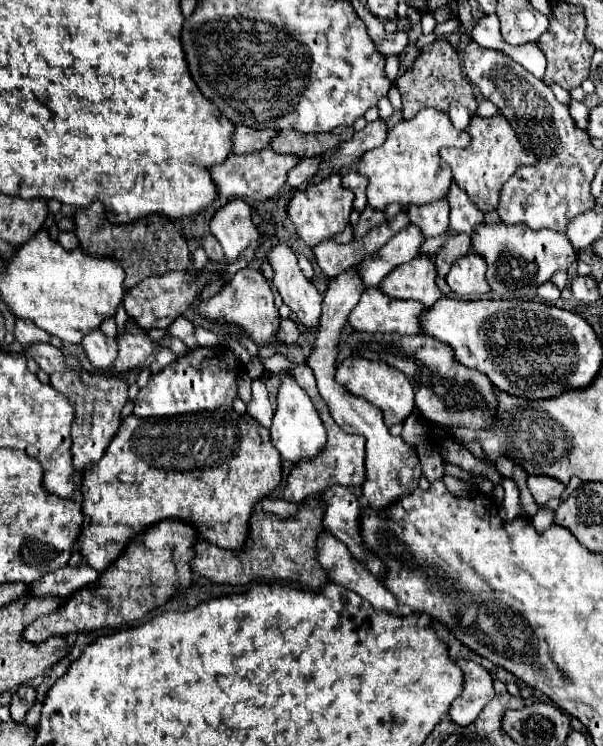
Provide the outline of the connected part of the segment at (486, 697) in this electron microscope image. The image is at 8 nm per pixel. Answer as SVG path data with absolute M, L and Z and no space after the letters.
M457 661L457 665L463 669L465 687L463 695L455 699L455 705L451 705L449 717L459 725L469 725L471 721L477 719L483 707L495 697L493 677L485 667L473 661Z

